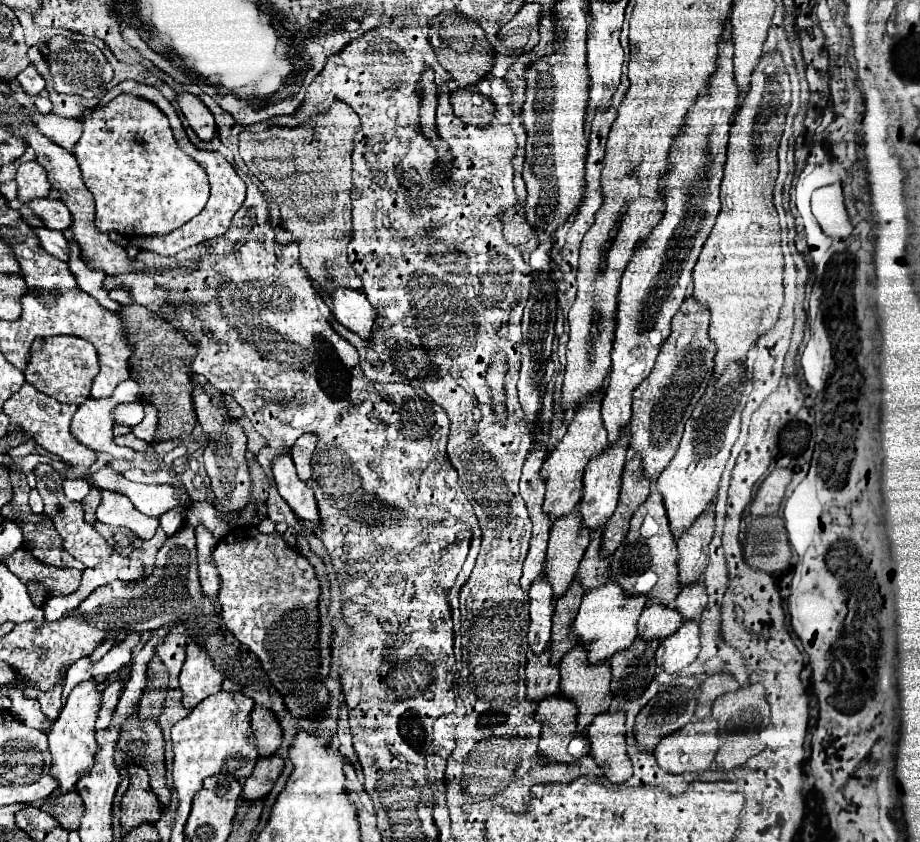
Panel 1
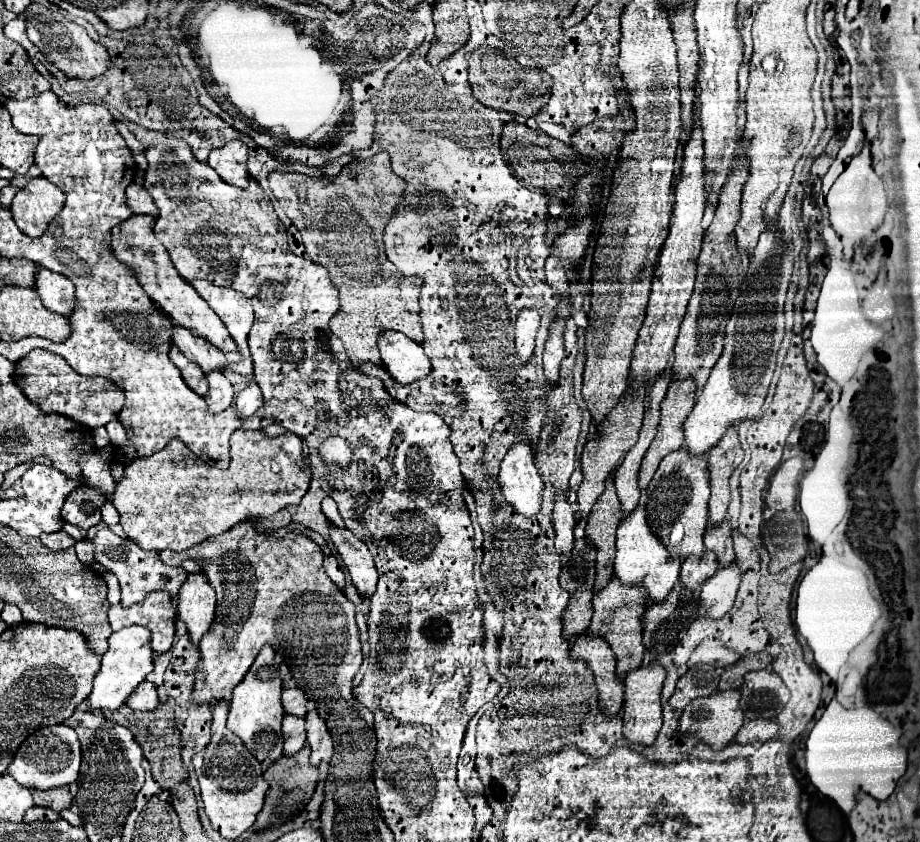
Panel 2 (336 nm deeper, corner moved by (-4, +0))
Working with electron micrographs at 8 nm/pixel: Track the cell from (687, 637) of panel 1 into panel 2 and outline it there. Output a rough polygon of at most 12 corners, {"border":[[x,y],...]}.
{"border":[[738,566],[716,570],[700,592],[710,620],[720,620],[738,592]]}

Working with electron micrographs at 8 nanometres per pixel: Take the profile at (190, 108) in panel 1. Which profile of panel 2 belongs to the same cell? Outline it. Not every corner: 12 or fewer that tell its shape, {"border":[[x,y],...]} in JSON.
{"border":[[230,140],[208,164],[238,188],[248,186],[248,146]]}

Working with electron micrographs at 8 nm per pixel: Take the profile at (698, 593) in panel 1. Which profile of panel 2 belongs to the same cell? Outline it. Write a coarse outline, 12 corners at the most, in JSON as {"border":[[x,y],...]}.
{"border":[[730,522],[708,526],[706,550],[720,568],[734,562]]}

